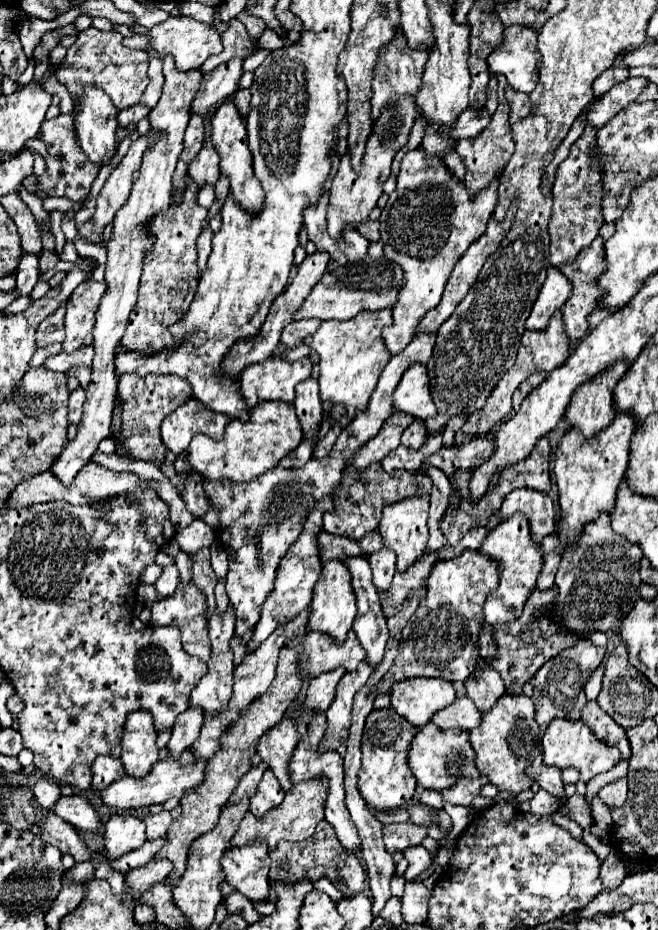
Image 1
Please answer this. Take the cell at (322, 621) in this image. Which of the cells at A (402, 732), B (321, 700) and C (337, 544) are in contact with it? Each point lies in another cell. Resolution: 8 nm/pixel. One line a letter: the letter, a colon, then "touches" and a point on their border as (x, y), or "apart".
A: apart
B: apart
C: touches (332, 559)

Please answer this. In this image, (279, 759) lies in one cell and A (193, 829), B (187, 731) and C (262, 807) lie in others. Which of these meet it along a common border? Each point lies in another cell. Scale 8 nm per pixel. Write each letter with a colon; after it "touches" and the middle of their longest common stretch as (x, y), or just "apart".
A: touches (267, 733)
B: apart
C: touches (277, 779)

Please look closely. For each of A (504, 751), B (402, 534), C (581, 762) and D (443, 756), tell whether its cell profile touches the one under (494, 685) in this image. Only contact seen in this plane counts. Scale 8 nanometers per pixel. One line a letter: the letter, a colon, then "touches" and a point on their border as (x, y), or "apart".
A: touches (493, 704)
B: apart
C: apart
D: apart

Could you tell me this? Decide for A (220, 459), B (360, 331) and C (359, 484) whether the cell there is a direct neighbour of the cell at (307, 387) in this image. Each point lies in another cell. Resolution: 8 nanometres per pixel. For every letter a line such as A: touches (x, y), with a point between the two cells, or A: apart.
A: touches (298, 419)
B: touches (319, 391)
C: apart

